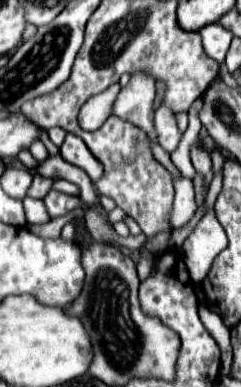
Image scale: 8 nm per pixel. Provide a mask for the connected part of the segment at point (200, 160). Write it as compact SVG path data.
M196 142L190 146L190 158L192 158L192 164L196 168L196 172L204 178L204 186L208 188L210 182L212 182L212 158L210 158L210 152L202 150Z

